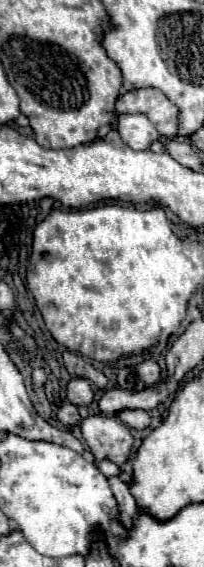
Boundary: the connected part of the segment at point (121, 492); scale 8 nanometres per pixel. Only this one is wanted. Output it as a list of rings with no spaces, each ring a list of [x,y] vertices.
[[[111,477],[109,483],[111,483],[111,491],[113,491],[115,499],[117,499],[117,507],[119,507],[119,517],[117,517],[117,521],[121,523],[121,527],[123,527],[125,531],[131,531],[131,529],[133,529],[133,519],[135,519],[135,515],[137,515],[135,499],[131,497],[127,485],[125,485],[121,479]]]

